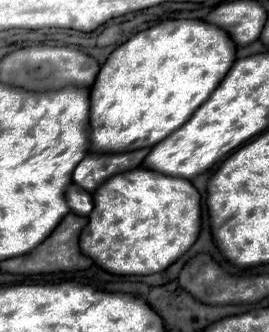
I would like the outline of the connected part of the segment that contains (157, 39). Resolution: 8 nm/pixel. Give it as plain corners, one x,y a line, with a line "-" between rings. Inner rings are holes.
168,19
136,33
112,51
92,85
90,151
120,153
154,147
192,117
234,61
232,39
200,19

